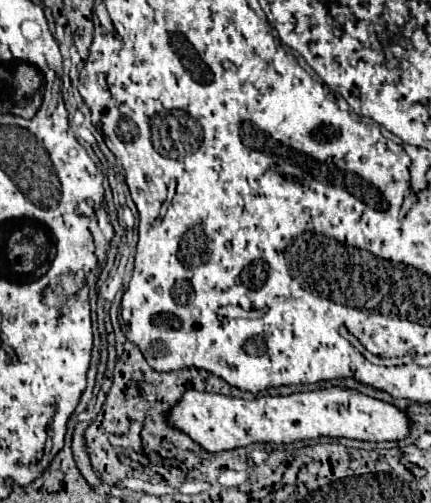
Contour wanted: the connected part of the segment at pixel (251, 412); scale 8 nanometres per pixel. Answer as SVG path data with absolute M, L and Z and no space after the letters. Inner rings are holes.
M324 388L306 394L296 392L290 396L262 396L254 400L188 390L168 412L168 420L208 452L242 448L254 442L288 444L318 436L382 442L402 440L410 432L408 418L396 406L342 388Z

